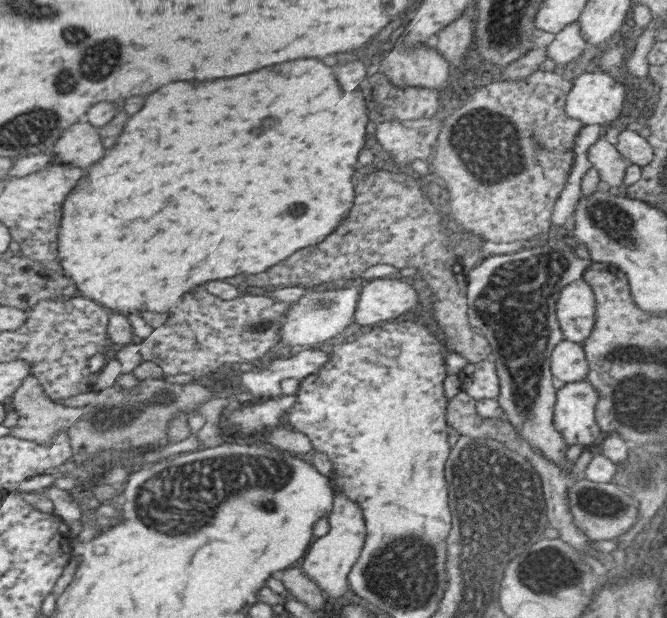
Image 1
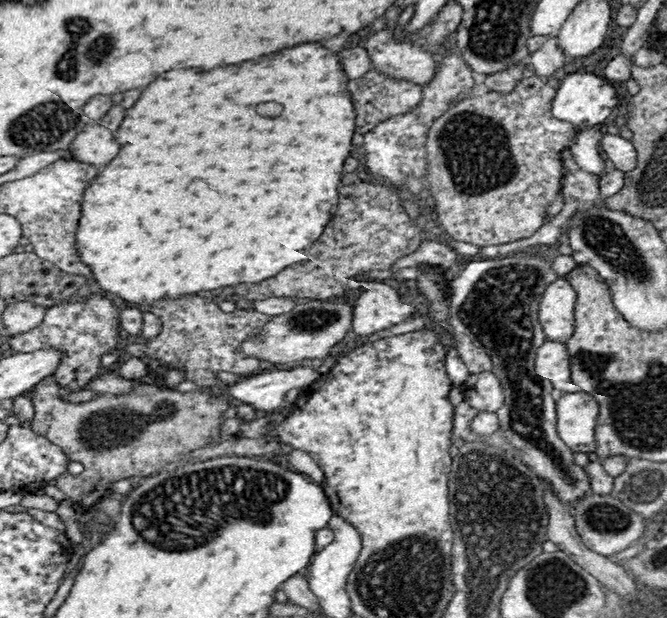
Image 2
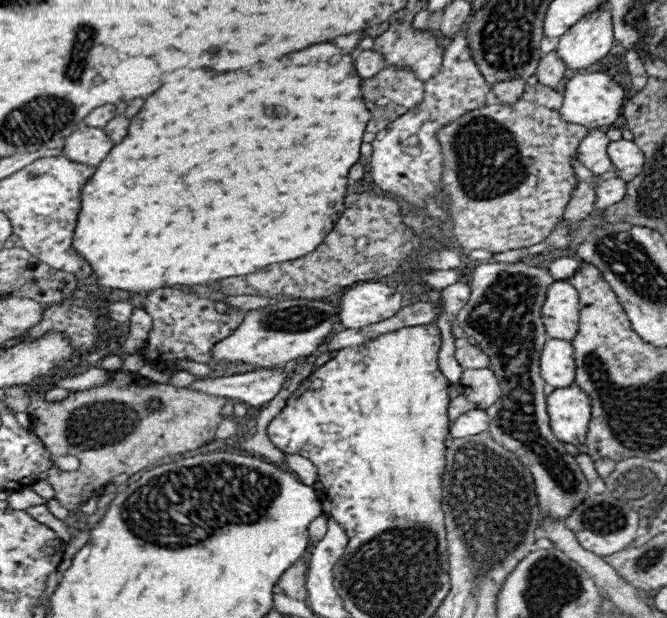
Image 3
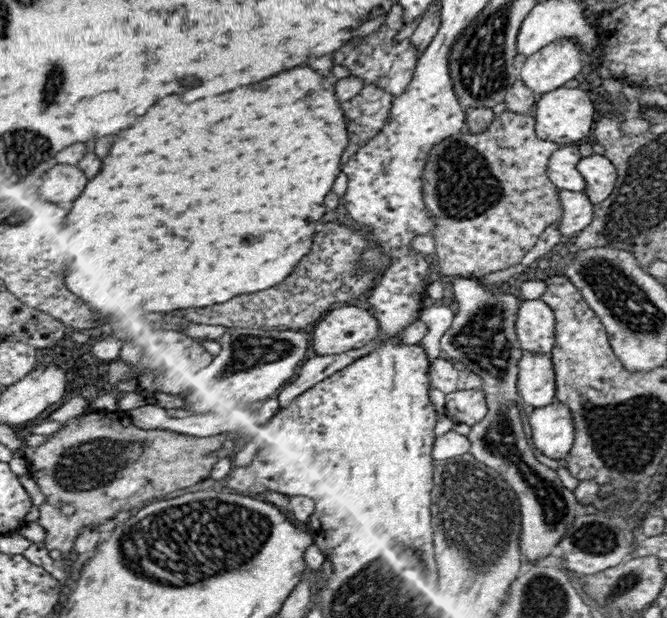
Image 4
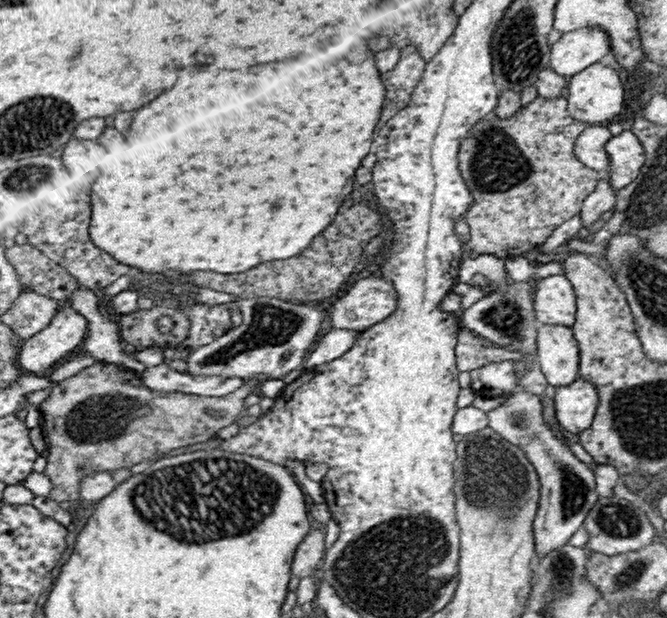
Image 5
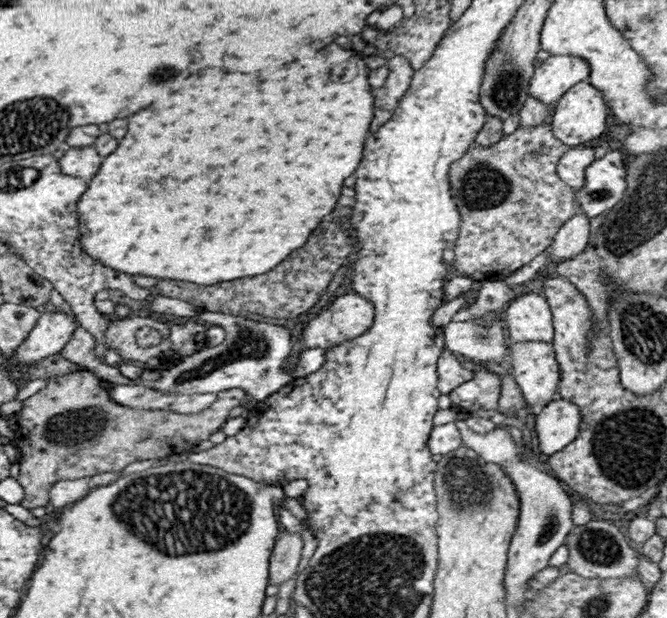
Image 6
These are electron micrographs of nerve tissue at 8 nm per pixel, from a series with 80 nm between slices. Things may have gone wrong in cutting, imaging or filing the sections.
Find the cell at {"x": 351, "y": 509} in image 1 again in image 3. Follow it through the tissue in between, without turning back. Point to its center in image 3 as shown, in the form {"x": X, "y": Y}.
{"x": 322, "y": 600}

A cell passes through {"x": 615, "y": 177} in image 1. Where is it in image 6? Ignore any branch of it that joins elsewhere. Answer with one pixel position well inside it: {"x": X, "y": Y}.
{"x": 571, "y": 167}

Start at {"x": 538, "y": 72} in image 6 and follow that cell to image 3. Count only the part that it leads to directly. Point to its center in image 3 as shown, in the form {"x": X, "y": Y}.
{"x": 590, "y": 39}

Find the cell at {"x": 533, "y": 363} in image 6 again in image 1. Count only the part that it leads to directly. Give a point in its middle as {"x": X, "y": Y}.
{"x": 568, "y": 363}

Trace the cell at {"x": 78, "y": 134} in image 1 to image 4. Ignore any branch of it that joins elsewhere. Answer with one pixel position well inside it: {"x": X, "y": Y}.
{"x": 61, "y": 184}

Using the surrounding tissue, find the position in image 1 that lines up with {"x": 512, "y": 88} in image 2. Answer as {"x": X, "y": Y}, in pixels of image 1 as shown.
{"x": 526, "y": 84}

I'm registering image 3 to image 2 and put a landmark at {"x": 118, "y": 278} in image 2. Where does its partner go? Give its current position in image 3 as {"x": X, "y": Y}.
{"x": 111, "y": 274}

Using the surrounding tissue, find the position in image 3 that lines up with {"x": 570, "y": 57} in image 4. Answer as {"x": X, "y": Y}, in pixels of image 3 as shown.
{"x": 599, "y": 39}

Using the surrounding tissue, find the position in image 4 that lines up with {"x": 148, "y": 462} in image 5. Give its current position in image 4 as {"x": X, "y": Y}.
{"x": 137, "y": 505}

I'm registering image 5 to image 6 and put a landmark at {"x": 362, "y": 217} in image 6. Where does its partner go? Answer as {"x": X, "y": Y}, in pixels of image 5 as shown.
{"x": 379, "y": 201}

